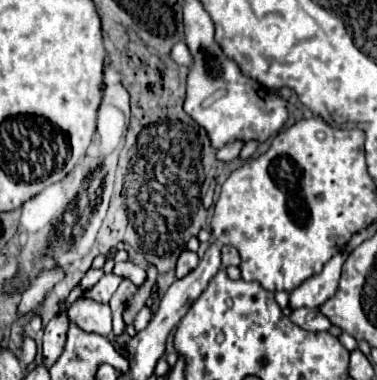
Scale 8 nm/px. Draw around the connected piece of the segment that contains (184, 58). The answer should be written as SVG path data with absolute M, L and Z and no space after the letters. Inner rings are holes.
M180 41L180 43L176 43L174 47L172 47L172 59L178 63L178 65L190 65L190 53L186 51L186 45L184 45L184 41Z

